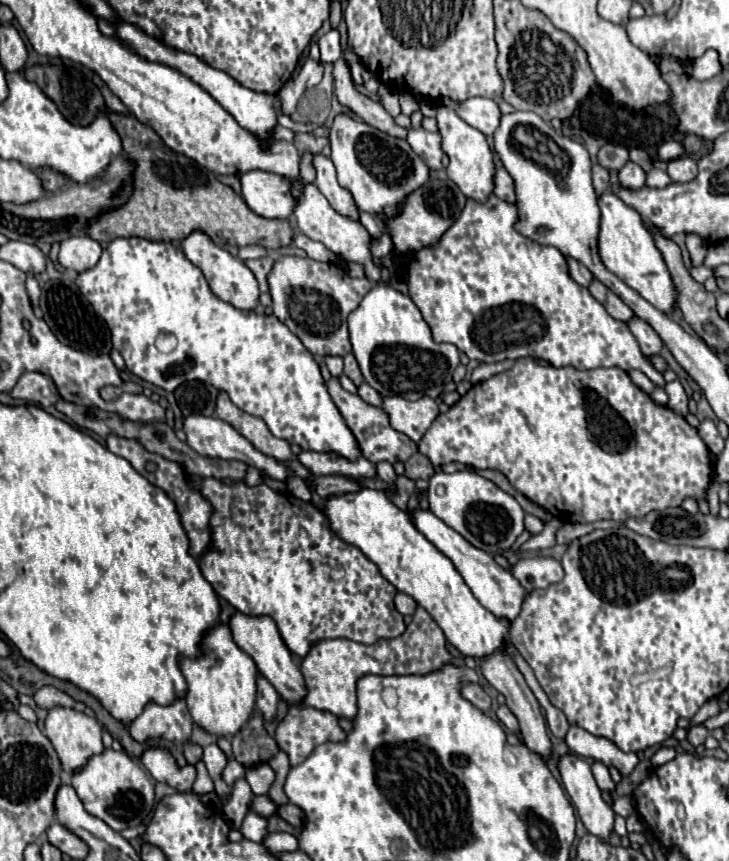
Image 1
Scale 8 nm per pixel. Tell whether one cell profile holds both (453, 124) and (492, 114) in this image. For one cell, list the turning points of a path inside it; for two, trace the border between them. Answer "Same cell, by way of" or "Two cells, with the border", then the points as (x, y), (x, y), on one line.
Two cells, with the border (437, 105), (451, 108), (462, 120), (468, 122), (470, 126), (473, 126), (487, 137)

